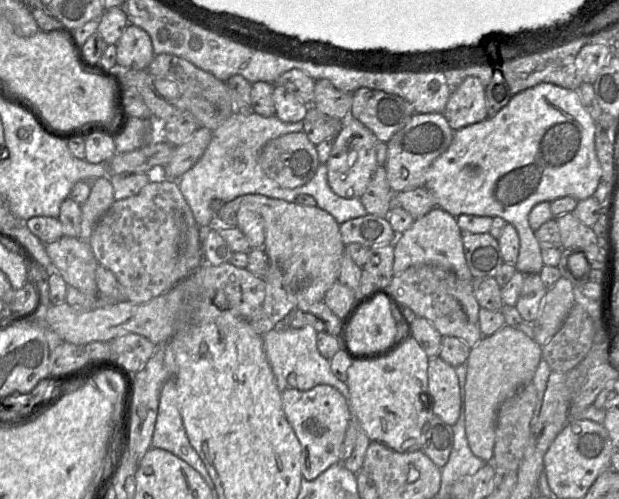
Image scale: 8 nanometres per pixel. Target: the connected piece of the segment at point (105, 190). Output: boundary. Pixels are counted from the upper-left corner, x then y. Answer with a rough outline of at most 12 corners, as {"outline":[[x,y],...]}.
{"outline":[[109,177],[90,183],[80,206],[79,238],[89,241],[97,221],[114,203]]}

